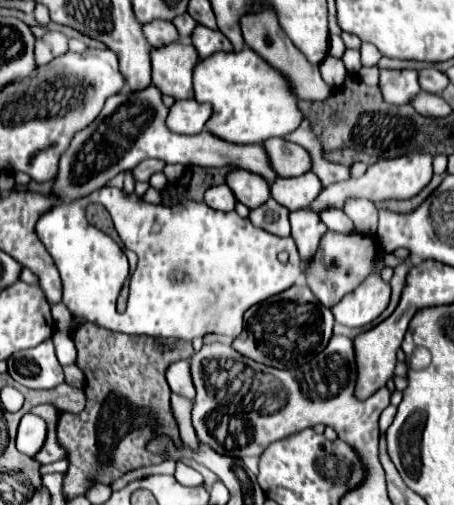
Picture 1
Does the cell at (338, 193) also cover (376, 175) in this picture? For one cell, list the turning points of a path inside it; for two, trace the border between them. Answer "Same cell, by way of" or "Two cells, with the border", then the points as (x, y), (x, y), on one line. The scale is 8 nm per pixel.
Same cell, by way of (357, 188)

